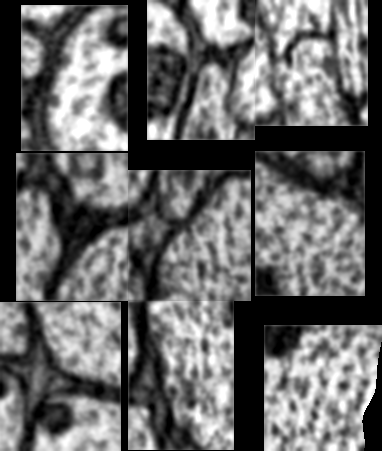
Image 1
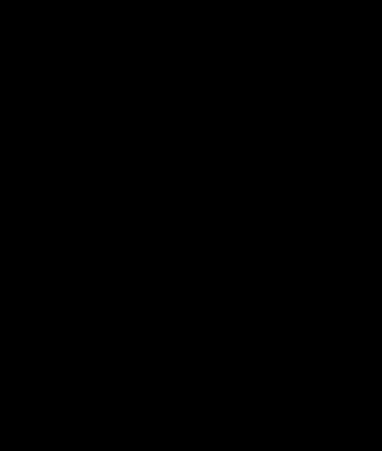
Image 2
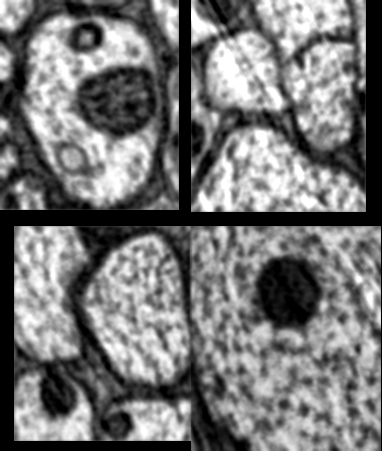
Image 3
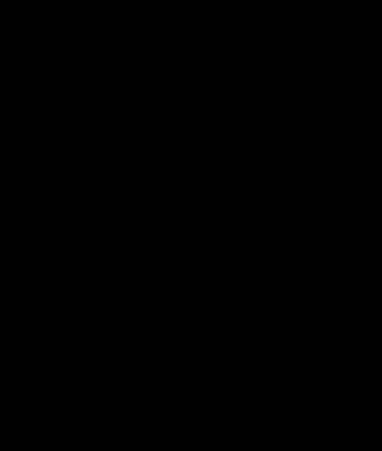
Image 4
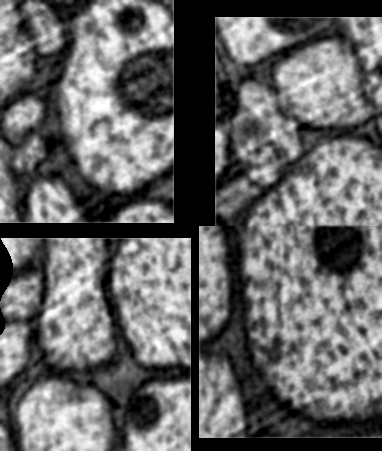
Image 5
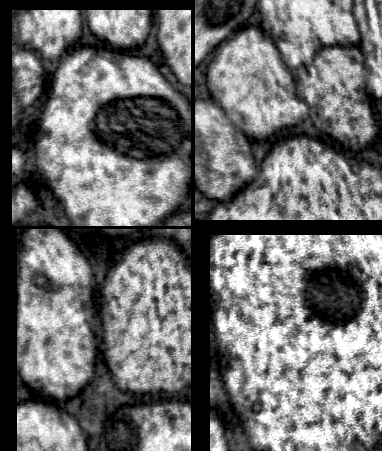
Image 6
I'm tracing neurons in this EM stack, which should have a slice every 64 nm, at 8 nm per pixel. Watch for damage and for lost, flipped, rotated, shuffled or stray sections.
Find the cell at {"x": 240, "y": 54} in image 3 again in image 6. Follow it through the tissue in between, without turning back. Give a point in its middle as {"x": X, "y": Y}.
{"x": 255, "y": 85}

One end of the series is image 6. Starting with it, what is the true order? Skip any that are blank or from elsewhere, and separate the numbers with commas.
6, 5, 1, 3

